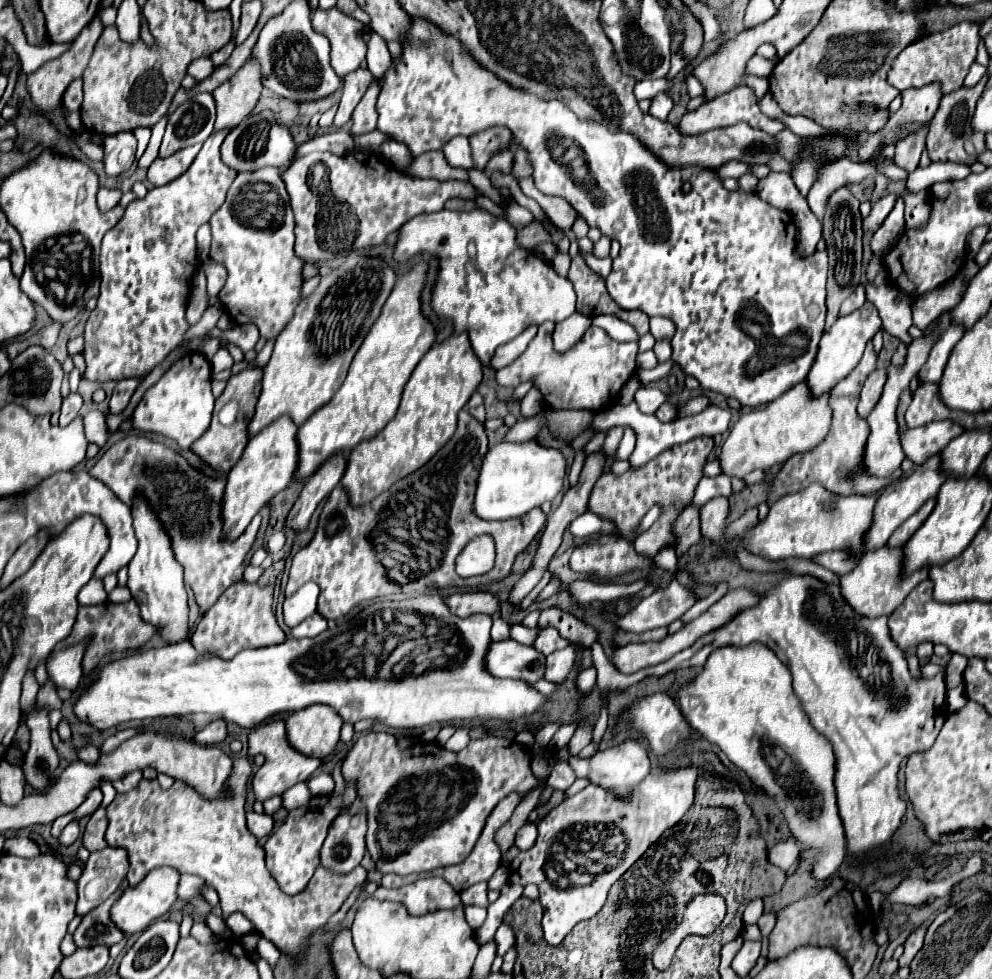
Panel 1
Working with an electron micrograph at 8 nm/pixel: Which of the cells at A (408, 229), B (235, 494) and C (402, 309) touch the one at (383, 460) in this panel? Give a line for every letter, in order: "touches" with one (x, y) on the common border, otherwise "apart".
A: touches (470, 346)
B: apart
C: touches (398, 405)

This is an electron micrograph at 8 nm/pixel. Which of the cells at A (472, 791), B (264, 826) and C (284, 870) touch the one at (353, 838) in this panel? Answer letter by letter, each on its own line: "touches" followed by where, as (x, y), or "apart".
A: touches (367, 830)
B: apart
C: touches (321, 848)

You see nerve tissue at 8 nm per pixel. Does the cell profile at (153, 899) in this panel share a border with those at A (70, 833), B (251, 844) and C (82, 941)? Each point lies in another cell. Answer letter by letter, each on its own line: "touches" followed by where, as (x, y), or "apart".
A: apart
B: touches (154, 869)
C: touches (112, 919)

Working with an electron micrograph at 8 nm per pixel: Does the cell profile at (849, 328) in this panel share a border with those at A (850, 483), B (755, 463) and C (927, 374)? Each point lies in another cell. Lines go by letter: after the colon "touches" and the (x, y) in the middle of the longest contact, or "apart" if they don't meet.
A: touches (854, 367)
B: touches (812, 393)
C: apart

